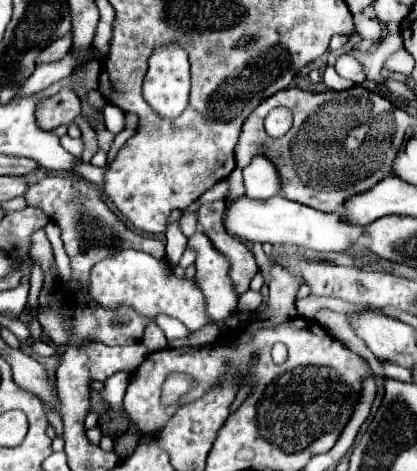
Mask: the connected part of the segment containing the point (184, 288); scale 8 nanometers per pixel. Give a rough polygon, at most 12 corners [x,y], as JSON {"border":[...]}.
{"border":[[125,249],[99,261],[87,295],[147,317],[143,343],[165,349],[161,313],[189,331],[213,323],[195,281]]}

